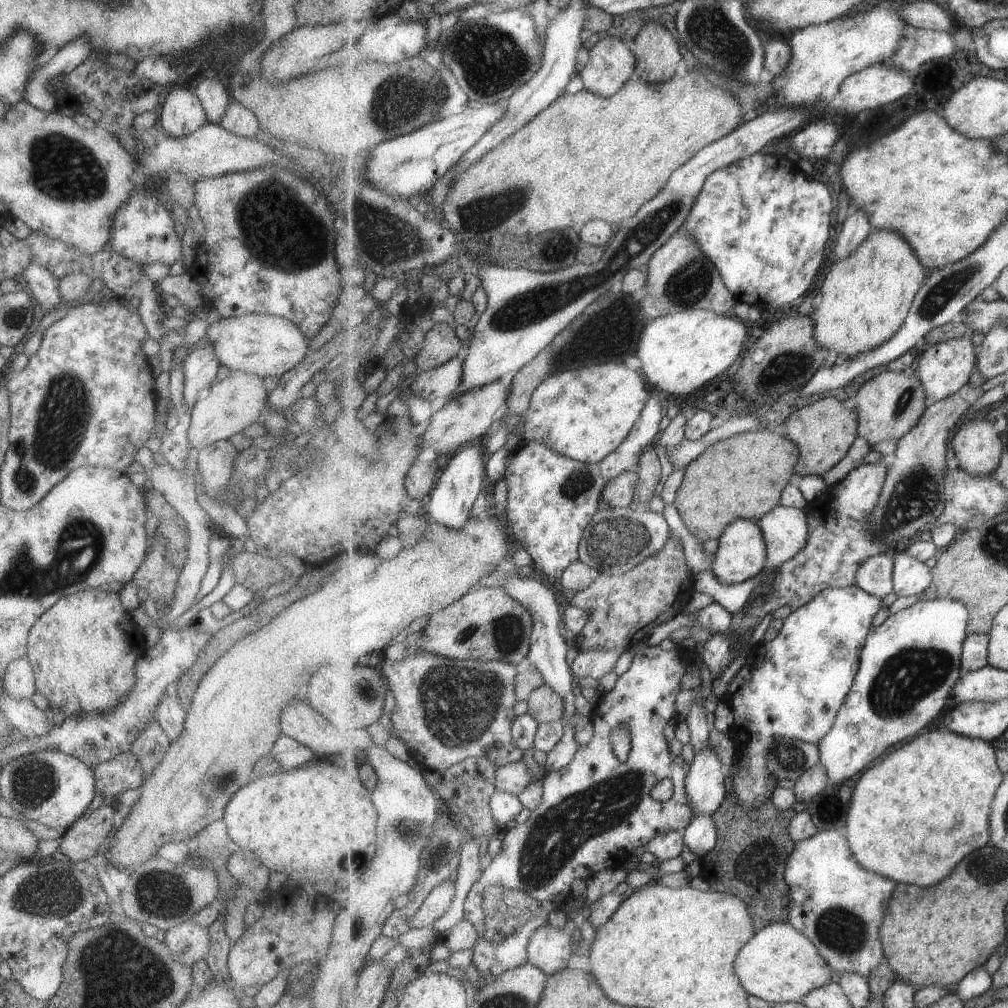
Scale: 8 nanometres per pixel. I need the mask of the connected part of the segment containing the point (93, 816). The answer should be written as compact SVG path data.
M107 803L76 818L56 839L60 852L72 864L90 859L113 828L113 811Z

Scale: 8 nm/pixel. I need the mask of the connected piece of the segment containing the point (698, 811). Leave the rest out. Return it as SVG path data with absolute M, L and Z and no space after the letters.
M711 745L695 754L686 778L686 794L694 810L693 819L714 815L719 810L728 796L727 769L719 762Z

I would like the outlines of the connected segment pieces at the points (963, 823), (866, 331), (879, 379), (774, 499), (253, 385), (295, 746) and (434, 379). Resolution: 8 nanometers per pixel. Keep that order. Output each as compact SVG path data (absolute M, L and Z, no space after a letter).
M925 730L885 756L861 774L855 788L846 824L848 843L867 870L885 874L897 882L925 884L929 888L945 880L965 856L991 844L992 804L1004 781L1004 772L990 742L949 730Z
M891 230L873 234L853 256L837 262L831 268L831 274L824 278L820 292L811 299L813 312L810 317L815 323L815 342L826 349L845 354L847 358L884 345L904 325L925 278L927 269L902 234Z
M883 371L870 378L855 394L853 410L858 412L858 436L865 437L873 444L883 440L903 438L925 414L927 407L927 393L923 381L917 372L908 375L901 371Z
M771 429L745 431L716 442L686 468L684 482L678 490L675 505L687 528L706 543L720 539L725 529L737 519L761 520L766 513L781 505L783 489L797 479L795 474L800 448L790 438Z
M241 371L231 372L227 378L220 380L220 382L214 380L207 396L200 400L197 399L191 406L190 423L186 432L187 448L190 448L190 452L195 454L201 447L209 446L218 440L229 439L239 434L244 428L248 429L248 426L253 422L259 422L265 409L267 393L262 379Z
M283 734L274 740L269 753L282 770L303 767L314 759L314 754L309 748Z
M468 346L451 361L428 371L421 371L409 386L410 392L419 398L435 400L455 394L463 378L463 365L468 355Z

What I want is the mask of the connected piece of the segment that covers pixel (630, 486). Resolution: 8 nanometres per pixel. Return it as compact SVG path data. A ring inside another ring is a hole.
M637 469L627 470L616 476L605 487L602 498L603 505L607 507L627 507L634 502L639 489L640 476Z

